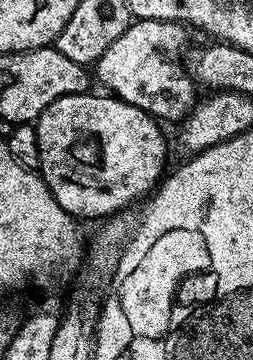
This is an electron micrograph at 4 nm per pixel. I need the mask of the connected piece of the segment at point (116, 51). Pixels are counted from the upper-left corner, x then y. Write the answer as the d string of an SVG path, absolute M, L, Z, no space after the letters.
M144 19L132 22L130 29L121 37L117 37L117 41L113 41L113 45L109 45L109 49L105 49L105 53L101 53L99 60L93 64L94 78L97 83L103 86L100 88L104 92L114 95L115 98L125 101L145 113L149 113L155 120L164 121L163 119L168 119L169 122L178 124L191 114L197 103L197 98L195 99L197 87L186 66L180 60L178 63L177 60L167 56L177 54L186 45L186 33L188 34L178 23L158 23Z

